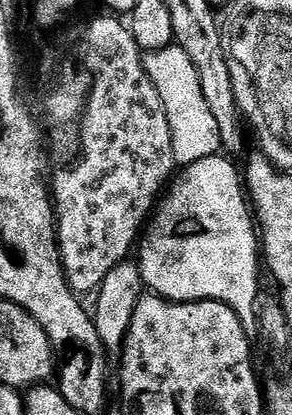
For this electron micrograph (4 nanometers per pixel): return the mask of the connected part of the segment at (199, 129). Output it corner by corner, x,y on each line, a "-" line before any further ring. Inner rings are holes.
176,44
160,50
148,49
143,55
143,67
149,80
153,80
157,92
161,92
161,100
169,116
176,163
186,168
197,164
197,160
205,160
209,156
219,154
224,149
223,133
217,116
213,116
212,109
209,108
209,101
205,100
201,76
198,75
188,53

